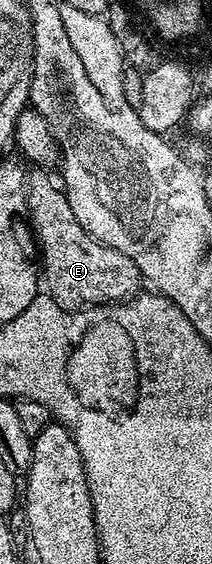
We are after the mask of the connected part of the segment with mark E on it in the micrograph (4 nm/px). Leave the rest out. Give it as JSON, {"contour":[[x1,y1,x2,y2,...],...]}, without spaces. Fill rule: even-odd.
{"contour":[[31,185,26,208,44,254,42,276,46,278,47,293,60,308,73,311,87,304,105,303,107,299,120,302,141,291,140,284,143,285,144,279,138,266,126,254,93,239,74,218,67,193,57,185]]}

